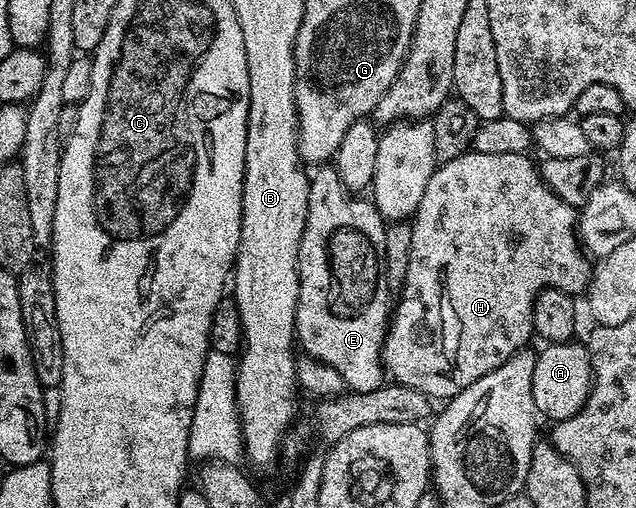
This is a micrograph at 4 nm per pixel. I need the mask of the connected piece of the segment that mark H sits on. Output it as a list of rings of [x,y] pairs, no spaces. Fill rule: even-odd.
[[[467,150],[451,161],[444,161],[435,167],[432,178],[428,178],[428,187],[420,206],[414,211],[410,229],[412,230],[412,258],[408,258],[408,276],[401,292],[397,293],[396,303],[392,308],[392,319],[386,330],[386,343],[382,345],[382,363],[389,379],[395,384],[412,386],[420,390],[434,402],[445,402],[450,397],[460,394],[472,382],[484,378],[496,366],[508,362],[512,354],[527,347],[530,338],[535,335],[533,326],[533,306],[537,296],[546,288],[559,288],[571,294],[585,293],[592,277],[592,260],[584,251],[578,238],[578,212],[564,202],[545,182],[537,163],[529,160],[527,153],[484,154]]]

